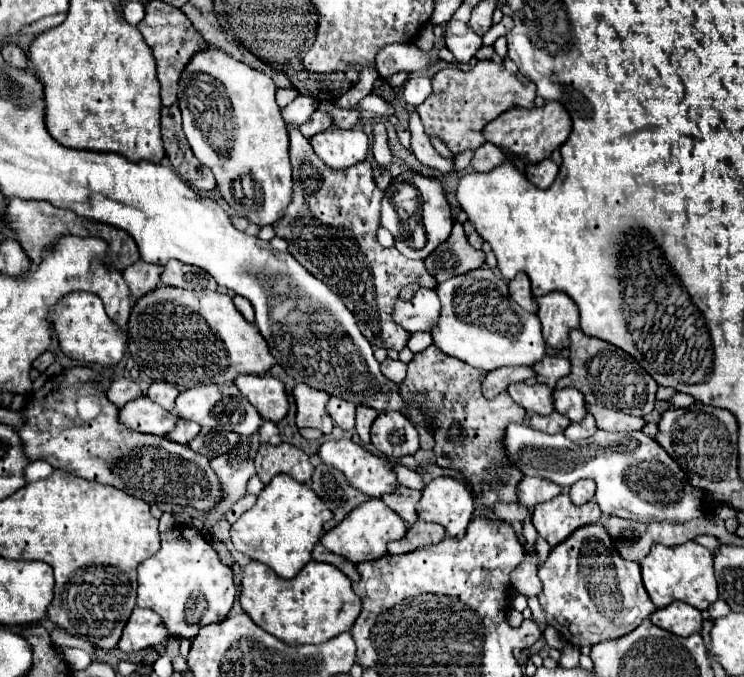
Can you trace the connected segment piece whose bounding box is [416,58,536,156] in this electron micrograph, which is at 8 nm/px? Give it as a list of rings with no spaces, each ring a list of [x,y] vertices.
[[[510,58],[498,66],[492,60],[480,60],[470,72],[458,68],[444,68],[432,78],[432,94],[422,102],[416,112],[422,118],[428,136],[440,136],[448,150],[456,156],[464,150],[476,150],[484,144],[482,128],[510,108],[532,108],[536,98],[536,86],[526,80]]]

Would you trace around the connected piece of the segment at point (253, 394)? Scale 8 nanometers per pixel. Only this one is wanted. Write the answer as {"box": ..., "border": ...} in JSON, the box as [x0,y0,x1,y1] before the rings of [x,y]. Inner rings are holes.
{"box":[234,374,288,422],"border":[[[238,374],[234,378],[234,384],[238,386],[238,390],[242,390],[242,394],[264,420],[280,422],[286,416],[288,398],[284,384],[278,378],[272,378],[268,374]]]}

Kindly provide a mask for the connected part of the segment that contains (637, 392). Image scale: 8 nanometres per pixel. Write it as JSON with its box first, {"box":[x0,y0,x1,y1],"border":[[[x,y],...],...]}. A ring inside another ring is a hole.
{"box":[556,330,656,416],"border":[[[582,330],[570,332],[570,348],[568,358],[572,370],[566,378],[562,378],[556,388],[572,386],[580,390],[588,404],[602,404],[614,410],[634,410],[634,416],[646,416],[654,410],[654,394],[656,394],[656,380],[624,350],[582,334]]]}

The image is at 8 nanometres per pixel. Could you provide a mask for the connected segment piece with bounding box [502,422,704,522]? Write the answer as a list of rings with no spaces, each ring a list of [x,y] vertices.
[[[510,424],[502,438],[508,460],[524,476],[538,476],[562,488],[570,488],[580,478],[596,482],[596,504],[604,516],[618,516],[636,522],[692,520],[704,514],[704,500],[694,492],[686,472],[670,454],[644,432],[614,434],[596,430],[594,436],[572,442],[564,434],[538,432],[526,424]]]

